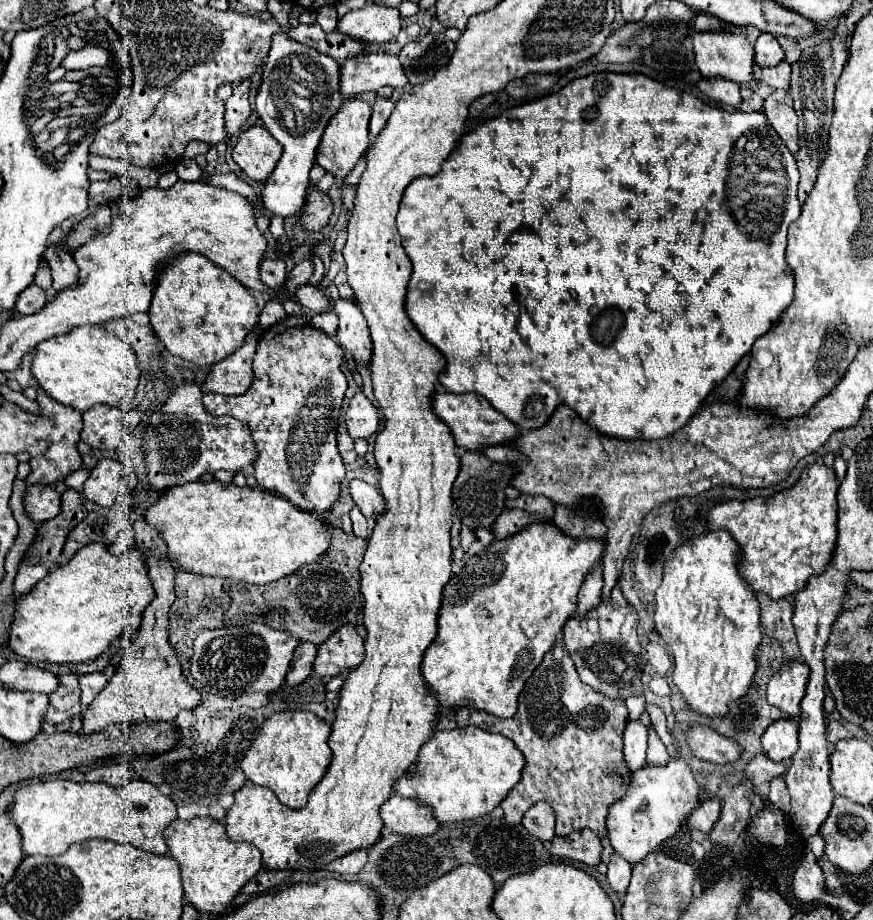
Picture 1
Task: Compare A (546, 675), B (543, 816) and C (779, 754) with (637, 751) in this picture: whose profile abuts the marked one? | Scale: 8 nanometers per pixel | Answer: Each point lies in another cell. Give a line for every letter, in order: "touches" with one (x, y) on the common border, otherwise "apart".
A: touches (622, 749)
B: apart
C: apart

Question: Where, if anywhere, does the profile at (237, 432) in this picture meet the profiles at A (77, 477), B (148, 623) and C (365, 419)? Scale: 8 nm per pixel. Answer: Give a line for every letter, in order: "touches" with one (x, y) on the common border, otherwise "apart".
A: apart
B: touches (152, 487)
C: apart

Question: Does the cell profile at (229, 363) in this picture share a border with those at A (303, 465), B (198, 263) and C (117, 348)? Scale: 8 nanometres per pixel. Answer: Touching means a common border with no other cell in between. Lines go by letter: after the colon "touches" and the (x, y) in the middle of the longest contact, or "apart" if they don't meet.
A: touches (251, 377)
B: touches (233, 351)
C: apart

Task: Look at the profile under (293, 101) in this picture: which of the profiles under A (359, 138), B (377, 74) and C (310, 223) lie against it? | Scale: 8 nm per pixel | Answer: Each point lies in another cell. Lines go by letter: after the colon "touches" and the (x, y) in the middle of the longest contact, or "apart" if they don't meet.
A: touches (325, 129)
B: touches (339, 81)
C: touches (305, 199)

